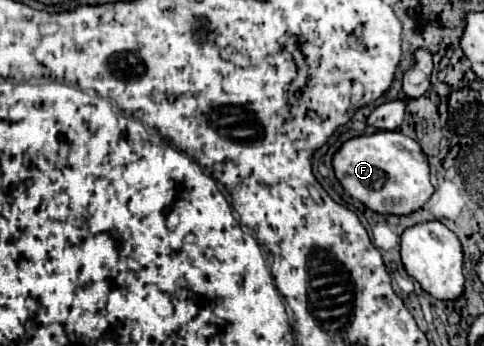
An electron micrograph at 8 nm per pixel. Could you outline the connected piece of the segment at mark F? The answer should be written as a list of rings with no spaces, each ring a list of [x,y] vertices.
[[[377,131],[347,141],[333,157],[333,167],[343,189],[371,211],[383,215],[409,215],[433,195],[427,155],[419,143],[399,131]]]

